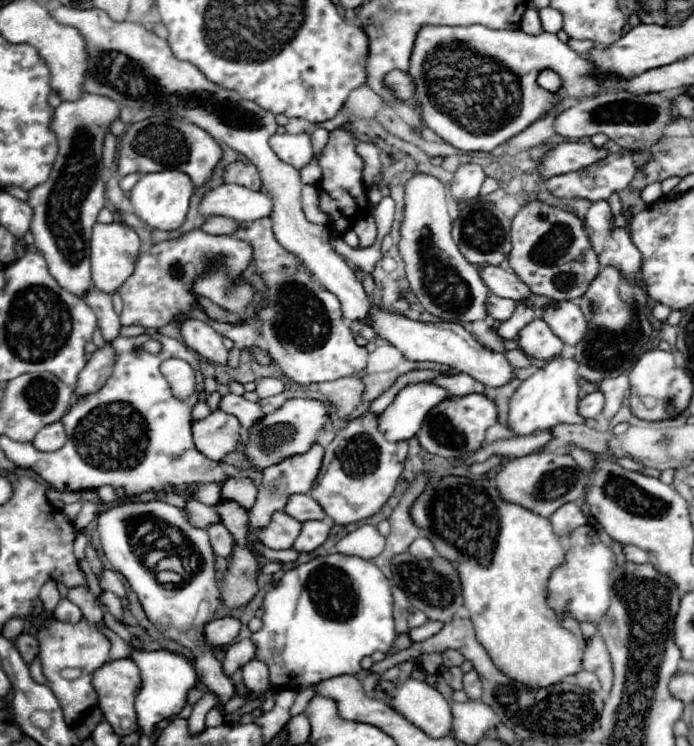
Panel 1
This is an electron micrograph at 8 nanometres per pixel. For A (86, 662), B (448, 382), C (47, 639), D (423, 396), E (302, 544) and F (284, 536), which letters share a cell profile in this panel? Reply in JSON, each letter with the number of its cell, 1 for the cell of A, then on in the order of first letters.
{"A":1,"B":2,"C":1,"D":3,"E":4,"F":5}

